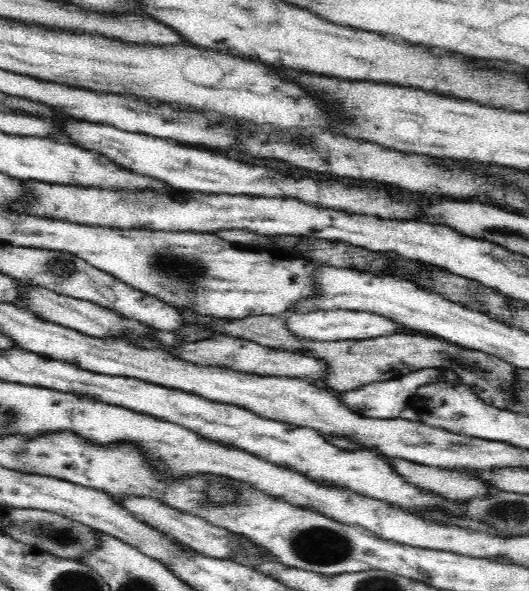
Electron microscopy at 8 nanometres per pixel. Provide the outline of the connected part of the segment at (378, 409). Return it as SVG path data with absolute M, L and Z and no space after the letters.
M436 369L416 370L416 372L412 372L404 378L370 382L370 384L358 386L354 390L342 392L340 400L354 414L360 414L362 417L370 419L392 420L398 418L398 414L406 406L406 402L410 405L412 396L418 386L422 386L424 383L436 383L440 376L441 372Z

